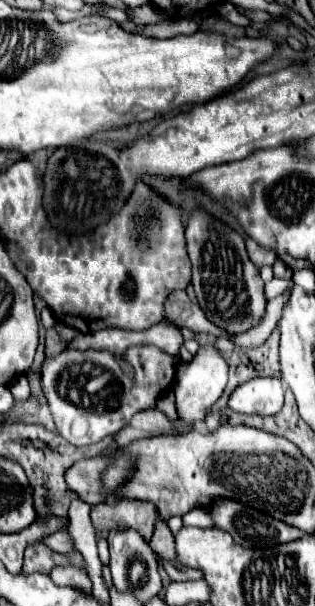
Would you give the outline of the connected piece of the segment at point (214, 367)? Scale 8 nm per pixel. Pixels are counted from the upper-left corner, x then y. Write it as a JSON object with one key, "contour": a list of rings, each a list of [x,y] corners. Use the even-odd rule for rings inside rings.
{"contour":[[[203,345],[199,349],[199,353],[193,356],[181,346],[181,357],[185,362],[191,362],[189,365],[183,365],[177,371],[177,379],[173,385],[173,393],[175,393],[175,407],[177,407],[177,415],[181,423],[193,425],[197,421],[205,419],[205,411],[211,409],[211,405],[221,397],[225,385],[227,385],[227,363],[223,361],[223,355],[213,347],[213,345]]]}

